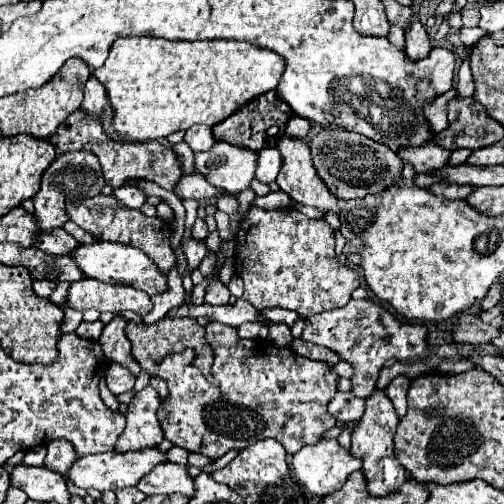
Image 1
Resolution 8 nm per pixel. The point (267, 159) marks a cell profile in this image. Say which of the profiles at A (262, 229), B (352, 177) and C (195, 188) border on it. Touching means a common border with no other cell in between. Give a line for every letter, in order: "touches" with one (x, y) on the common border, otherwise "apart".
A: apart
B: apart
C: apart

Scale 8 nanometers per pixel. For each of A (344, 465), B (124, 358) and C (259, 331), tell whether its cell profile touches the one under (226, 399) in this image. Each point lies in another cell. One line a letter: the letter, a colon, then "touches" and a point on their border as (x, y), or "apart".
A: touches (305, 445)
B: apart
C: touches (249, 338)

